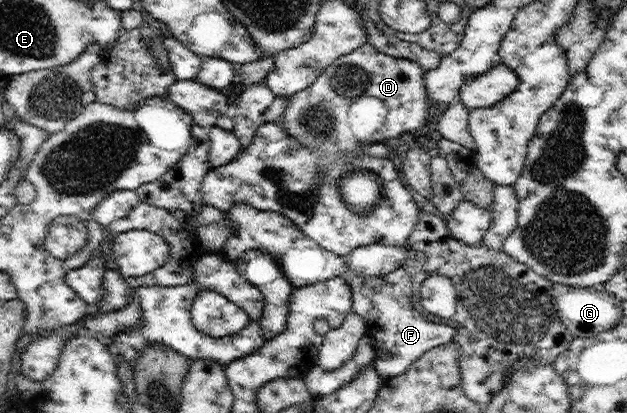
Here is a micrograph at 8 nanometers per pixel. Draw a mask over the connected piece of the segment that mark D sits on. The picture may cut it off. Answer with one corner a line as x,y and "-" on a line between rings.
366,42
360,48
350,52
350,54
339,56
308,88
300,92
295,92
293,95
287,97
287,105
285,106
282,118
283,127
285,131
298,142
309,146
309,148
313,148
313,150
317,150
317,156
322,158
322,160
324,156
337,158
337,156
341,156
341,154
345,154
345,156
360,156
363,152
359,147
361,144
390,143
395,138
400,140
400,136
404,132
410,135
415,129
423,126
425,120
428,119
429,108
429,98
427,97
425,87
425,75
426,71
424,71
417,62
380,52
377,48
374,48

